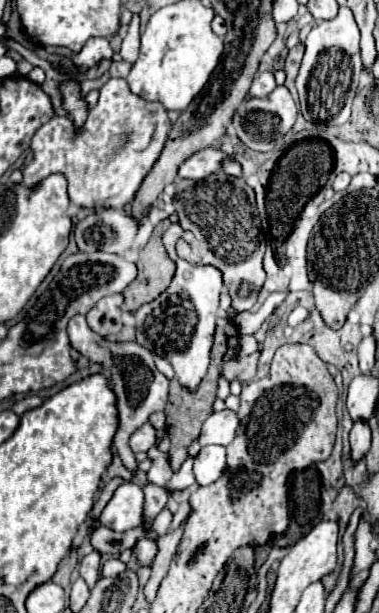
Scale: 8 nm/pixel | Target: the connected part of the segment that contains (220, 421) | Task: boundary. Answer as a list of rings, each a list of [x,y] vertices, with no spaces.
[[[224,409],[220,413],[212,413],[202,427],[198,443],[228,447],[236,435],[236,429],[238,429],[238,417],[234,411]]]

